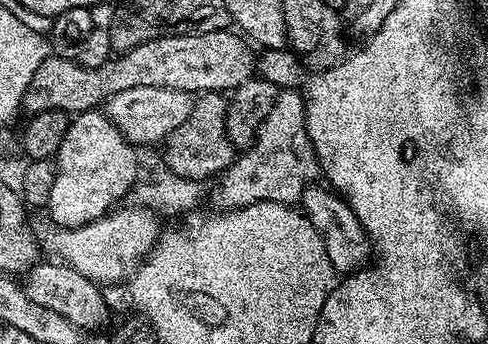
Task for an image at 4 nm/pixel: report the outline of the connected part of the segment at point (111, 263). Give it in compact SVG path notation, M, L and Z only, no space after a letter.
M149 207L122 208L115 208L106 216L75 229L61 229L56 224L46 223L42 230L37 230L36 236L41 248L51 253L47 253L51 258L72 266L80 271L80 275L86 275L99 286L107 287L122 280L125 282L133 277L139 265L153 251L160 236L160 228L159 214L155 210Z

